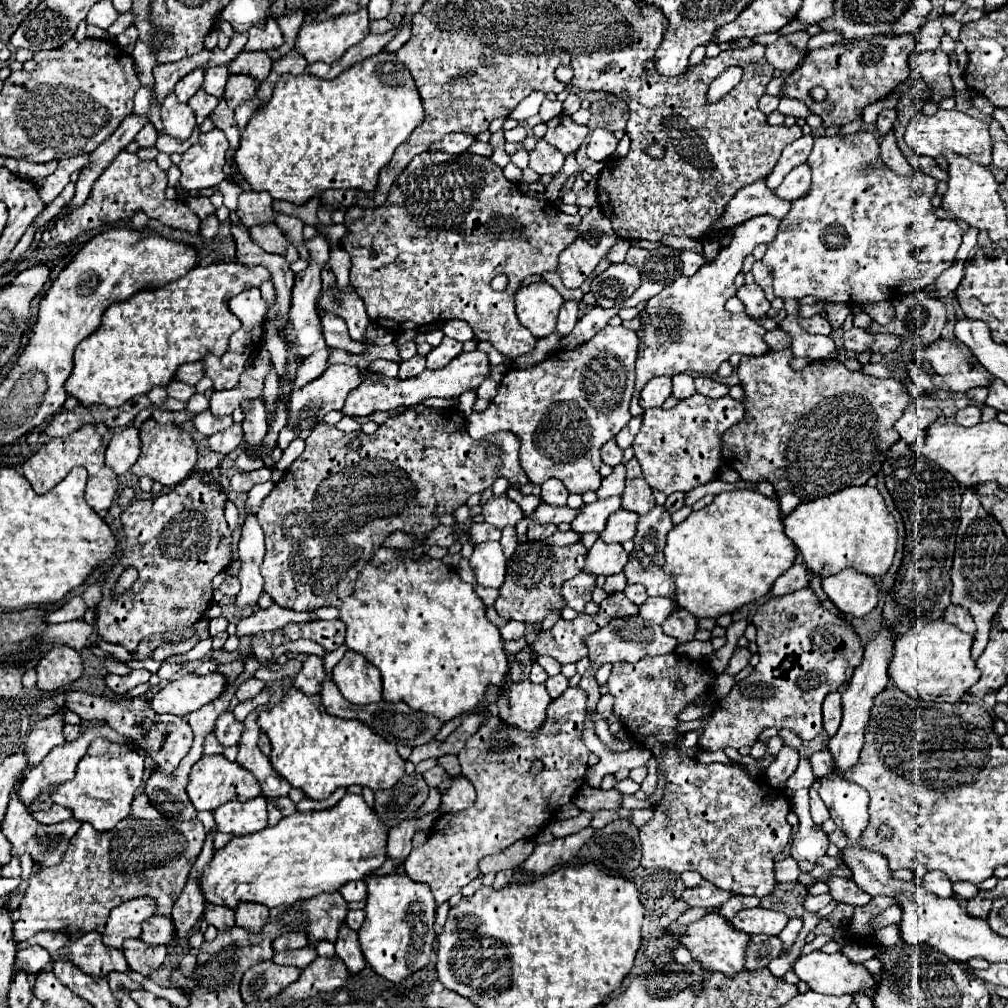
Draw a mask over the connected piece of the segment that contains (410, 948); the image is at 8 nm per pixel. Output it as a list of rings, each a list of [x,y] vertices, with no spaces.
[[[406,873],[372,875],[368,879],[366,921],[358,931],[362,953],[372,969],[388,981],[400,983],[410,973],[422,969],[430,961],[432,945],[436,941],[434,915],[436,901],[428,885],[410,881]]]

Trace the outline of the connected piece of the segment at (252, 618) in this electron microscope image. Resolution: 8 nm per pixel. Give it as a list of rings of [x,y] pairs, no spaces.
[[[274,603],[268,609],[258,609],[252,615],[244,617],[242,621],[238,621],[236,623],[236,633],[238,633],[238,637],[262,635],[262,633],[268,633],[268,631],[282,629],[290,621],[310,621],[310,619],[314,619],[314,617],[310,617],[308,613],[282,609],[280,605]]]

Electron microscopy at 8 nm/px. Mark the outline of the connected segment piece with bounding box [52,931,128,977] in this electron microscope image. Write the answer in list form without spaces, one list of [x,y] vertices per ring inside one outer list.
[[[86,933],[76,941],[68,941],[58,953],[52,955],[54,959],[68,957],[74,965],[78,965],[82,971],[100,977],[108,975],[110,971],[126,971],[126,957],[122,949],[110,949],[102,941],[102,933]]]

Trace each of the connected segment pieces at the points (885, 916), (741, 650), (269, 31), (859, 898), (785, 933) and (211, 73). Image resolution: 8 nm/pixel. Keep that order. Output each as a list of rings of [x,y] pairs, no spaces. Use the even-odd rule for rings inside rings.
[[[890,905],[888,909],[884,909],[876,919],[874,919],[874,925],[878,927],[888,927],[892,923],[898,923],[902,917],[902,909],[898,909],[898,905]]]
[[[736,647],[732,659],[728,661],[728,665],[724,669],[724,673],[730,675],[730,677],[736,677],[736,673],[740,673],[748,663],[750,663],[750,651],[748,651],[748,647]]]
[[[268,17],[268,21],[264,21],[264,27],[252,27],[248,31],[248,41],[244,45],[246,51],[268,51],[268,49],[276,49],[280,47],[282,41],[282,31],[276,23],[274,17]]]
[[[832,877],[826,879],[828,887],[830,887],[830,895],[840,901],[840,903],[850,903],[850,905],[864,905],[870,903],[870,895],[864,893],[862,889],[856,887],[856,883],[852,879],[842,879],[842,877]]]
[[[792,918],[788,921],[787,925],[781,931],[778,937],[784,943],[784,951],[786,953],[794,944],[796,938],[799,935],[800,930],[803,927],[803,921],[800,918]]]
[[[218,65],[218,67],[210,67],[210,69],[206,69],[202,89],[204,89],[208,95],[222,97],[222,93],[224,93],[224,85],[226,85],[228,75],[230,75],[230,73],[228,73],[228,69],[226,69],[224,65]]]

